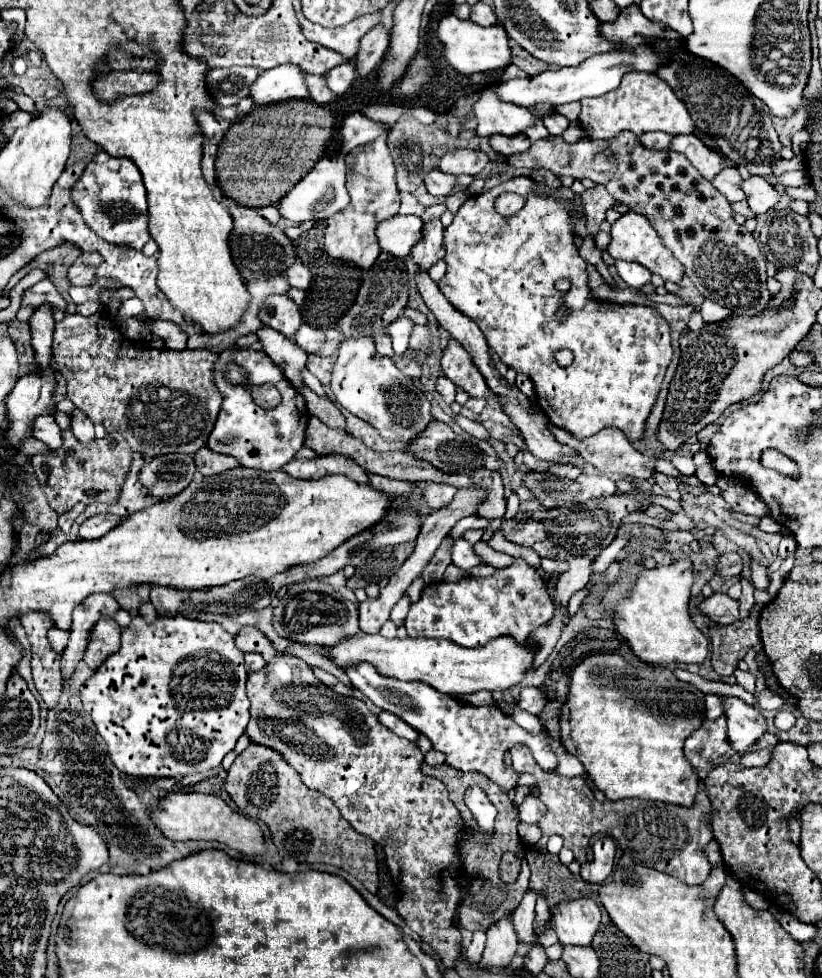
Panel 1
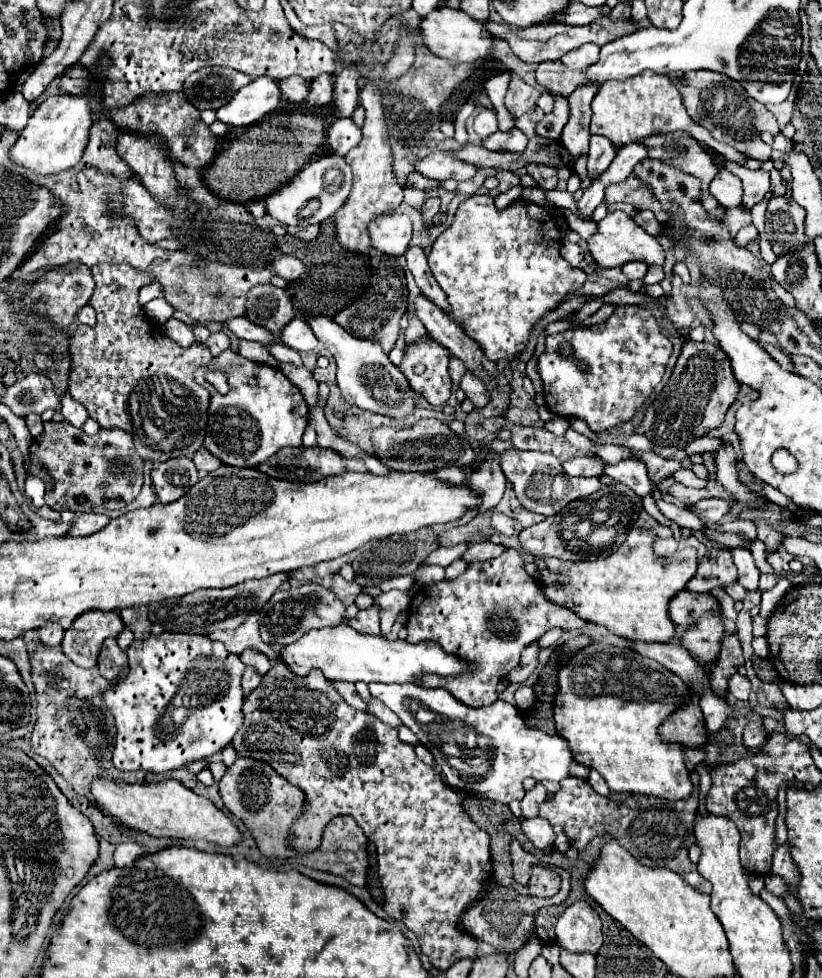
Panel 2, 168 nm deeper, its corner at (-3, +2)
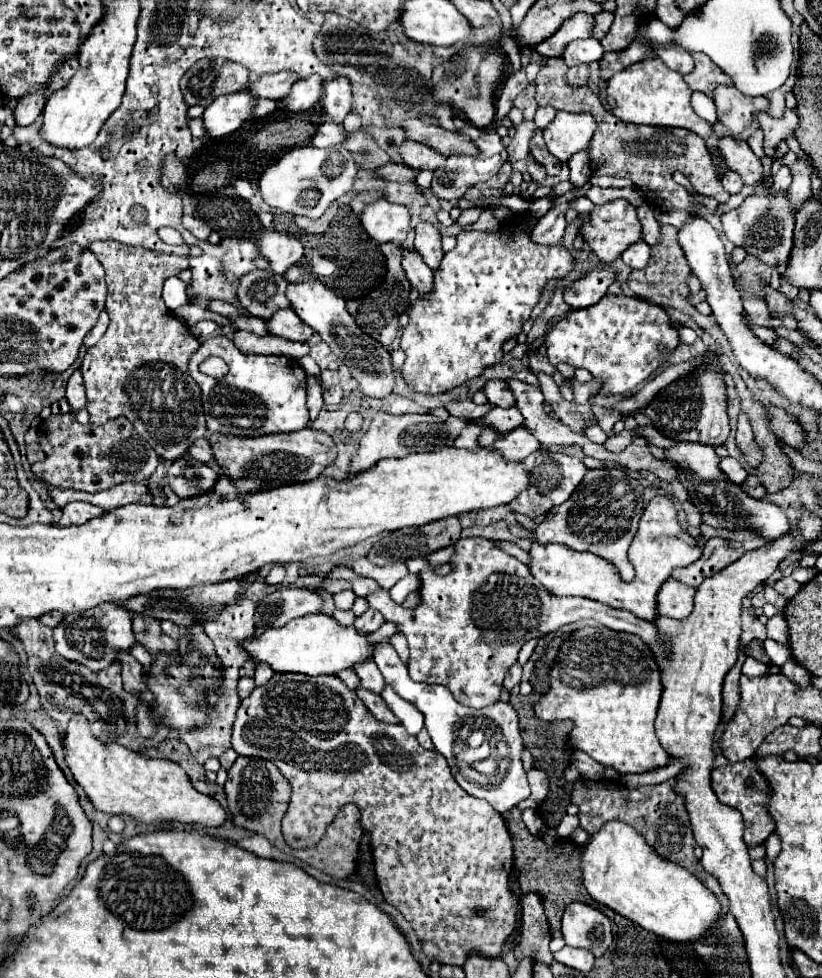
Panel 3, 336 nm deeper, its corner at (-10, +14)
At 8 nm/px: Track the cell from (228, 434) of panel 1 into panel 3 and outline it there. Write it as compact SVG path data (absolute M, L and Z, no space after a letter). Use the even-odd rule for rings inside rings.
M213 336L201 342L199 350L189 358L189 374L201 386L203 414L207 430L251 438L275 432L295 432L309 426L309 410L305 406L307 376L297 360L287 356L243 354L227 336ZM209 356L219 356L229 366L229 372L217 380L199 370L199 364Z

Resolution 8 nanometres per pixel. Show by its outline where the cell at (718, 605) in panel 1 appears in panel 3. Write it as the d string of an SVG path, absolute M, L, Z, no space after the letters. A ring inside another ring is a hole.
M669 578L657 592L657 614L669 618L687 618L691 614L695 588L683 586L681 582Z

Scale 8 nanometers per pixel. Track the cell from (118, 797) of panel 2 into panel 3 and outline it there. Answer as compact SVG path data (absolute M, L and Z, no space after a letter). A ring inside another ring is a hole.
M73 714L61 740L65 764L73 772L75 782L85 790L91 804L107 814L125 814L141 822L181 822L201 826L221 826L227 818L221 804L205 794L199 794L185 770L159 758L147 758L141 752L131 752L121 744L103 744L91 730L83 714Z

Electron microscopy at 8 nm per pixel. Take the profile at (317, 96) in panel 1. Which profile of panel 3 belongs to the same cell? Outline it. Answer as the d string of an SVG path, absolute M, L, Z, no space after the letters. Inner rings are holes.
M287 70L277 72L277 74L263 74L257 80L249 82L247 90L249 90L249 94L255 94L259 98L281 100L289 92L289 88L293 86L295 80L297 80L295 74L291 74Z

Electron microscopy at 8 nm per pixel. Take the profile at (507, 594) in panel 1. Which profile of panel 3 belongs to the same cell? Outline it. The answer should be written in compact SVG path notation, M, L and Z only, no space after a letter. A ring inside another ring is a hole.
M461 538L455 544L455 554L451 556L451 572L445 576L437 576L433 570L425 572L421 576L421 602L413 610L403 610L403 606L389 602L387 606L387 592L377 590L367 596L367 602L371 608L379 610L387 620L395 622L399 632L405 634L409 642L409 676L415 682L425 684L441 684L451 690L453 698L471 708L485 708L489 704L495 704L501 694L501 682L507 674L507 670L517 662L517 654L521 646L527 640L541 638L549 632L555 632L557 628L577 622L581 618L591 618L601 622L603 626L617 630L617 632L631 632L637 634L643 642L651 642L657 638L657 630L651 622L635 618L627 610L617 610L607 604L571 596L571 598L559 598L547 592L539 580L533 578L531 570L519 562L517 558L509 556L505 550L501 550L497 544L493 544L487 538Z

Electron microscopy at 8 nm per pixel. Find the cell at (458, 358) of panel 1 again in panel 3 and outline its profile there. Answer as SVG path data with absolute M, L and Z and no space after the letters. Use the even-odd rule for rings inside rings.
M491 380L491 382L487 382L485 388L483 388L483 392L487 394L489 402L495 404L495 406L499 406L499 408L511 408L511 406L515 406L513 392L511 392L509 384L503 382L503 380Z

